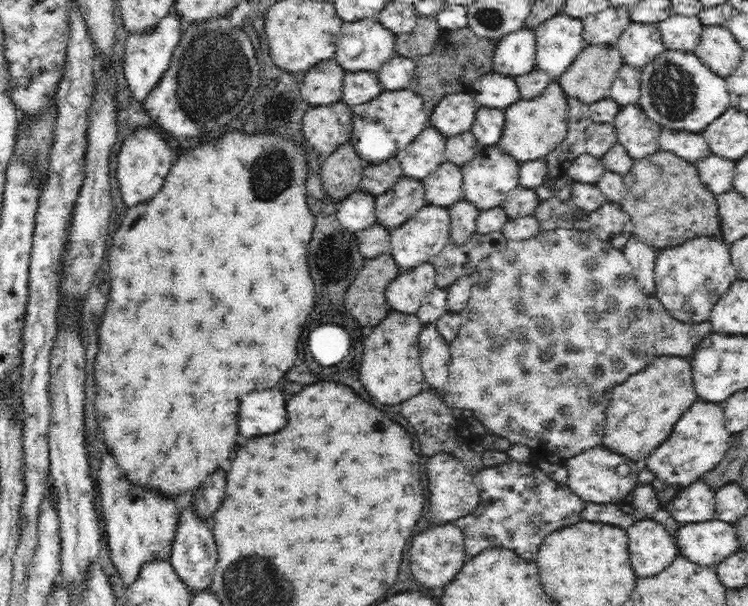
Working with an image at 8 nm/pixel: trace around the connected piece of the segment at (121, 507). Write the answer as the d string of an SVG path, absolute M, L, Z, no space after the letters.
M110 452L101 456L97 468L97 484L101 490L101 507L110 558L124 581L124 587L128 588L138 578L138 573L146 562L169 558L181 512L174 506L174 500L170 496L162 496L154 490L146 490L128 482Z

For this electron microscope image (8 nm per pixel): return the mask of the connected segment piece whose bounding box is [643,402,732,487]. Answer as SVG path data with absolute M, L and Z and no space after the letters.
M696 402L674 426L670 438L652 450L643 462L658 480L672 486L687 487L696 479L712 470L724 458L731 445L731 433L726 429L724 409L721 404L713 402Z

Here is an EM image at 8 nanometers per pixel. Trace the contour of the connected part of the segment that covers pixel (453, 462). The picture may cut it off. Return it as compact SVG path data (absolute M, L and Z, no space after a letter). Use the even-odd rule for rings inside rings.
M436 453L428 460L428 476L430 476L430 520L434 524L457 521L459 518L472 514L480 504L480 493L473 482L473 476L464 467L459 454Z

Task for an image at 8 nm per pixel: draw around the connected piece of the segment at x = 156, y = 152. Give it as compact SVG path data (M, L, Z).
M138 127L121 144L116 176L126 206L136 206L138 202L150 200L162 188L164 178L172 168L172 150L158 130L157 127Z

